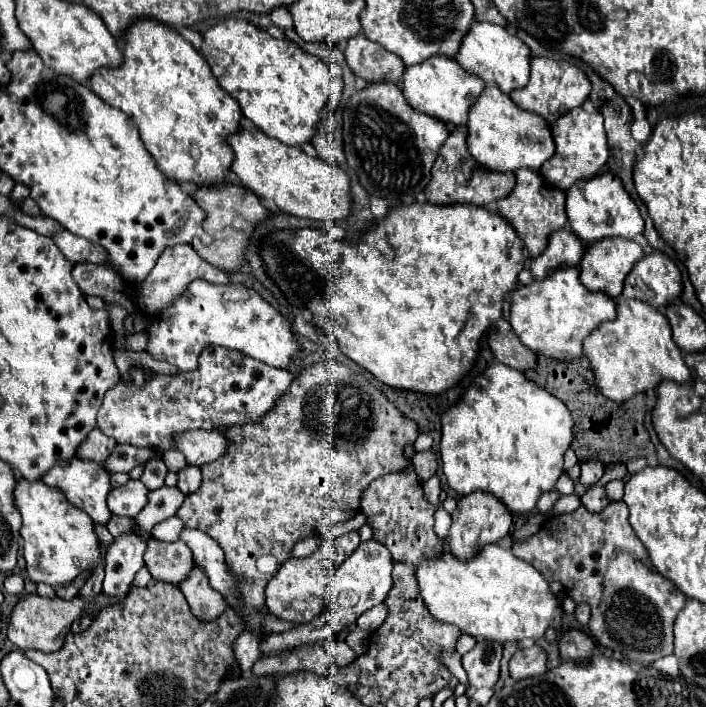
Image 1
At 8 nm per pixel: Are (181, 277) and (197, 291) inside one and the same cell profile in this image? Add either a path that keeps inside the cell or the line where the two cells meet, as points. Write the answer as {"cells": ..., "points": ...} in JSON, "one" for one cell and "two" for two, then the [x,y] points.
{"cells":"two","points":[[148,317],[156,317],[160,312],[167,310],[182,294],[186,293],[190,282],[194,280],[203,278],[208,282],[218,284],[231,283]]}

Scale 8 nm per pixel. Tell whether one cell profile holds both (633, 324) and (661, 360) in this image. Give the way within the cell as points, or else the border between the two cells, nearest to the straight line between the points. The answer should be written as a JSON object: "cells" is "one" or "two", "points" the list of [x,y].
{"cells":"one","points":[[649,344]]}

